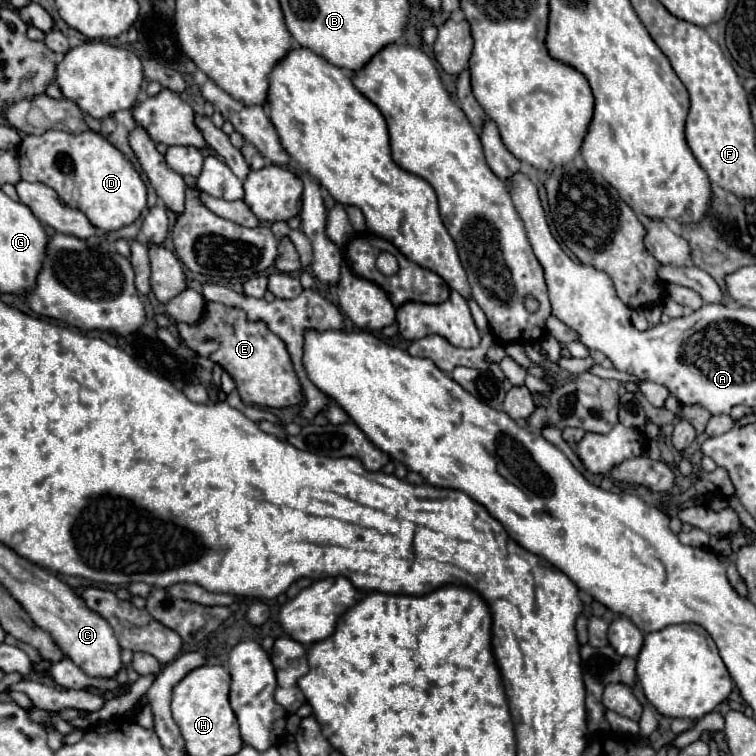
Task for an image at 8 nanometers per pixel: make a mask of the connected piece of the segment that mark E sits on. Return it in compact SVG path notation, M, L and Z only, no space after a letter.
M206 304L206 312L196 326L178 324L182 342L196 354L218 362L238 386L238 394L244 404L258 404L268 408L286 408L302 404L302 388L292 368L286 344L268 330L264 322L250 322L246 314L238 308L228 308L224 304Z

